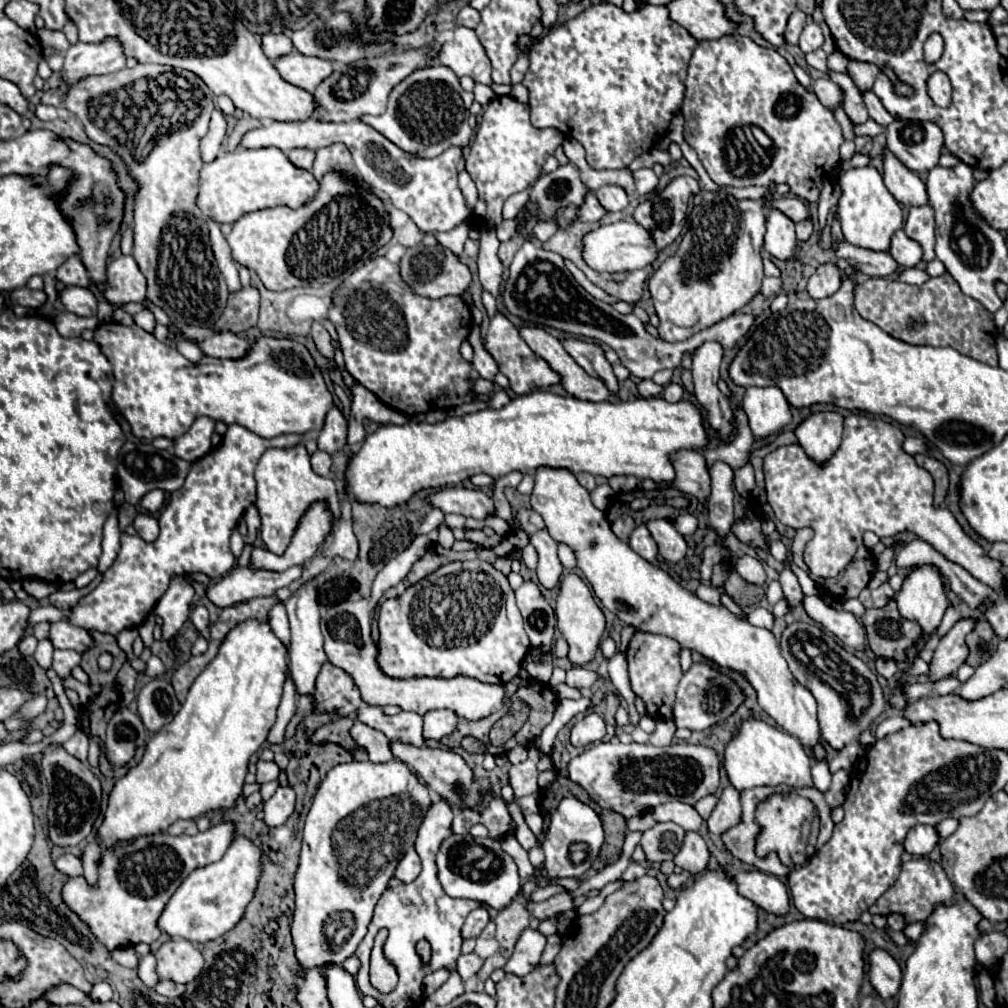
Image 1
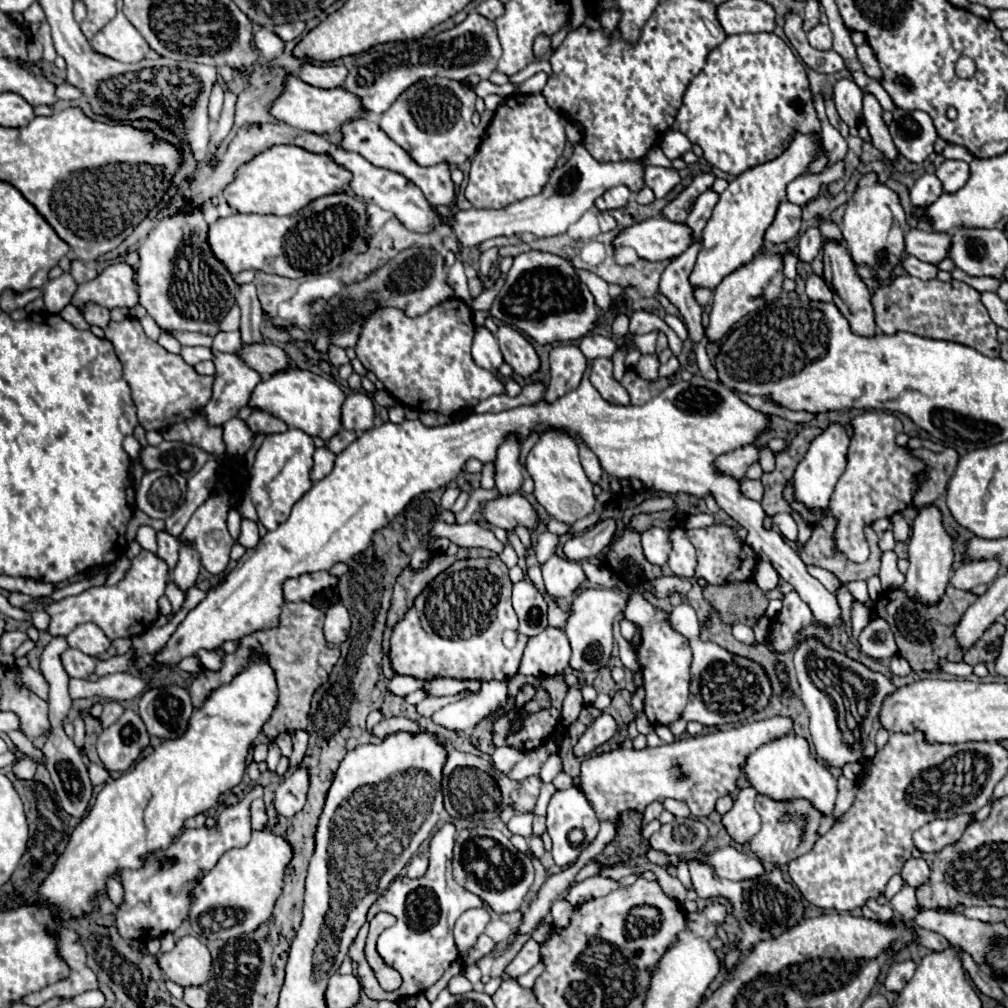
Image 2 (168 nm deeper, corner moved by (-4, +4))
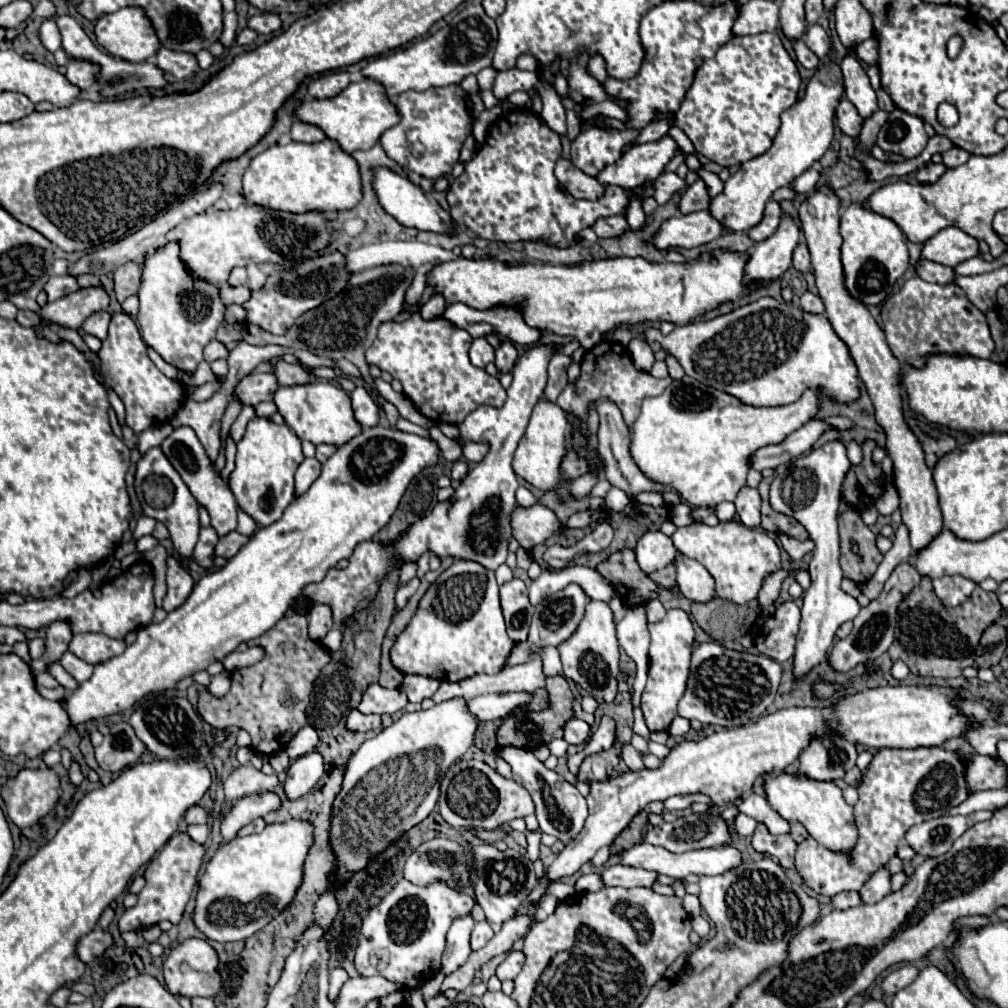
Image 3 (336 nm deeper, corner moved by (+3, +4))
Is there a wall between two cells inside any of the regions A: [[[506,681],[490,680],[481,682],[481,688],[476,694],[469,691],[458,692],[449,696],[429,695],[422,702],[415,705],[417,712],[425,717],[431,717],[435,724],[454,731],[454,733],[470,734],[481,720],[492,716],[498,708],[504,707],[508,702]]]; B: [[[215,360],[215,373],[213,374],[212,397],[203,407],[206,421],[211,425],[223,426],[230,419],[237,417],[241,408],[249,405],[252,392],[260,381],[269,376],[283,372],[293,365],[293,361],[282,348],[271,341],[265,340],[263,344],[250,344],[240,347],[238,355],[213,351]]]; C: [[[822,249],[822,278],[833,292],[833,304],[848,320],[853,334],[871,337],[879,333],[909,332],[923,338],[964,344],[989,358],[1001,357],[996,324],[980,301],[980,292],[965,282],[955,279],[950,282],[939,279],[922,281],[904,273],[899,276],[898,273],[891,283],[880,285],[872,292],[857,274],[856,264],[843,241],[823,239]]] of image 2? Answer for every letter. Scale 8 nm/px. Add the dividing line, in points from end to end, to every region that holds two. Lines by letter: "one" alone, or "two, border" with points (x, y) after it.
A: two, border (471, 694), (443, 705), (430, 716)
B: two, border (236, 355), (255, 369), (262, 379)
C: two, border (872, 292), (870, 294), (871, 304), (874, 311), (875, 326), (879, 332)

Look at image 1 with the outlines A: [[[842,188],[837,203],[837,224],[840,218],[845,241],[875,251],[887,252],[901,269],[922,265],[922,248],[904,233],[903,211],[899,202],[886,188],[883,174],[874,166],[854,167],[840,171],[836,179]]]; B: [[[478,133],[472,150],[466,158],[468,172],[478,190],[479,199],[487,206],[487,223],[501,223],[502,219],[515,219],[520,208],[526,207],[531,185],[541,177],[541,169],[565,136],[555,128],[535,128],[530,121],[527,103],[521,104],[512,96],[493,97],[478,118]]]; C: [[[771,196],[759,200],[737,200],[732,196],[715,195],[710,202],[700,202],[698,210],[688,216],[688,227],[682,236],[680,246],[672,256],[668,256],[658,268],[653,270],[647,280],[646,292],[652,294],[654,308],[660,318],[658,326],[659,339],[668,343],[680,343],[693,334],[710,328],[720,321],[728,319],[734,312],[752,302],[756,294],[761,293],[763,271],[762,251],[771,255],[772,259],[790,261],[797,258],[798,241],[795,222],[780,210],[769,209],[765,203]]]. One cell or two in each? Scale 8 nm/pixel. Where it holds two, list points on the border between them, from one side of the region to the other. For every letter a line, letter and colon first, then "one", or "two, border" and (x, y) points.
A: two, border (902, 229), (899, 228), (890, 236), (887, 251)
B: two, border (530, 187), (525, 187), (510, 195), (503, 202), (501, 210), (503, 218)
C: two, border (768, 210), (764, 218), (765, 231), (762, 236), (762, 250)

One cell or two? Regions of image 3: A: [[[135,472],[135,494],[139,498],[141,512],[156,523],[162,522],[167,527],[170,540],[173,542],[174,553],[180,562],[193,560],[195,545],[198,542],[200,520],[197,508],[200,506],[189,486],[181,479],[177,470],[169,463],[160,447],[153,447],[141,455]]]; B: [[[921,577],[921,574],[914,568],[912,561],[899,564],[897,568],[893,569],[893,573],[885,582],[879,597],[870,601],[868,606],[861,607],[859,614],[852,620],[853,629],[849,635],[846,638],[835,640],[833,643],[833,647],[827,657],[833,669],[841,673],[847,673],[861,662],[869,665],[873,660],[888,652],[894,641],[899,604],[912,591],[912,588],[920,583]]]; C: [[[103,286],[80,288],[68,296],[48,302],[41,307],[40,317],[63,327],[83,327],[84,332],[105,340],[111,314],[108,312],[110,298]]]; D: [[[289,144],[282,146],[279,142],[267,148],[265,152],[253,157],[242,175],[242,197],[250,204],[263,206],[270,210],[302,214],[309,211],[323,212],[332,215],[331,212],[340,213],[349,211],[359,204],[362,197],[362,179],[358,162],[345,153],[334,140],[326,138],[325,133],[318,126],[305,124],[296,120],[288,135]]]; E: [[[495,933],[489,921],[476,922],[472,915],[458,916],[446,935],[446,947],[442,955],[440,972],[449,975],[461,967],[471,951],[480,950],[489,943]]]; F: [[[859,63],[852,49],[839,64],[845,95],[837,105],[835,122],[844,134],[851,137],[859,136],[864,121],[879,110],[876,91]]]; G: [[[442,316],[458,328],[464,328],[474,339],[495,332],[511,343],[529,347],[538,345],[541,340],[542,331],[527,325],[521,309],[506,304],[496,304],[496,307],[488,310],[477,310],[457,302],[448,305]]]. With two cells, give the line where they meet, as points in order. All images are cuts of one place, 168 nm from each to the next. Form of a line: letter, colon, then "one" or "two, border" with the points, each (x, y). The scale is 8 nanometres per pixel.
A: one
B: one
C: two, border (107, 311), (99, 310), (91, 313), (82, 322), (82, 326)
D: two, border (325, 136), (321, 141), (315, 143), (289, 140)
E: two, border (476, 922), (470, 931), (469, 944), (471, 950)
F: two, border (844, 97), (856, 109), (856, 112), (863, 121)
G: one

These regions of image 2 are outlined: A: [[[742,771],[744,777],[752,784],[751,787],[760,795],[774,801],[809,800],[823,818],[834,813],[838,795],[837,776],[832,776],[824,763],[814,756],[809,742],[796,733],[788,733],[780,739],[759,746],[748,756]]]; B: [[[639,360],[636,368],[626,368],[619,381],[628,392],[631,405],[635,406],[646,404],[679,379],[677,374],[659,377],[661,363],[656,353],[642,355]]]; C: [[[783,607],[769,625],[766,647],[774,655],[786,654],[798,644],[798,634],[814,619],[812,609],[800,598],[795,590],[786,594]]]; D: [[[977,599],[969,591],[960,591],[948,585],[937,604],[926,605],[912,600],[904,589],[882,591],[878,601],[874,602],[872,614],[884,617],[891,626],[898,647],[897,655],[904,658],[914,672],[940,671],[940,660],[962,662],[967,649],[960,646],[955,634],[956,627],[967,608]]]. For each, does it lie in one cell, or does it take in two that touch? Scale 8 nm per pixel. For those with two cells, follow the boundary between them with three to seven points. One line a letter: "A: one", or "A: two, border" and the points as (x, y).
A: one
B: two, border (635, 368), (646, 379), (658, 377)
C: one
D: one

